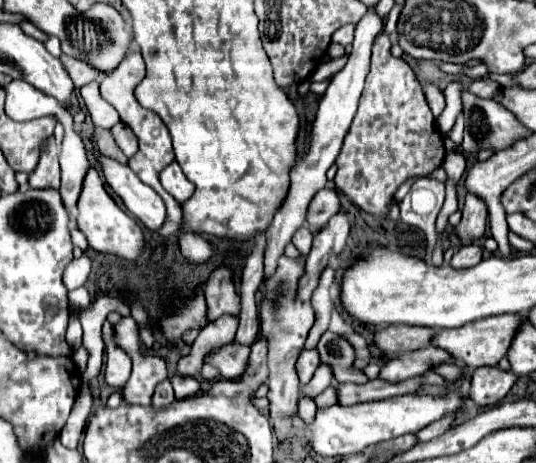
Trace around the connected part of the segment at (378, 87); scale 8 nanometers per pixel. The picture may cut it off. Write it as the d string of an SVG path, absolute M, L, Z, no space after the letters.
M380 32L372 46L372 66L360 96L358 112L336 158L336 190L346 194L362 210L384 216L402 182L432 174L446 156L442 132L430 112L422 86L412 68L390 54L392 34Z

